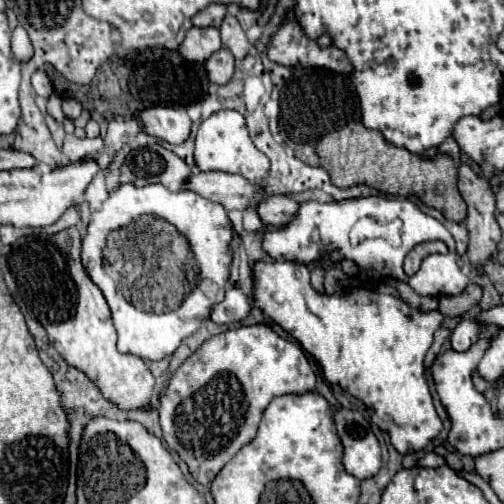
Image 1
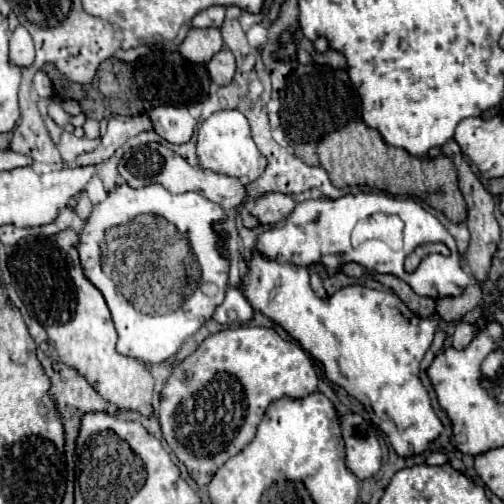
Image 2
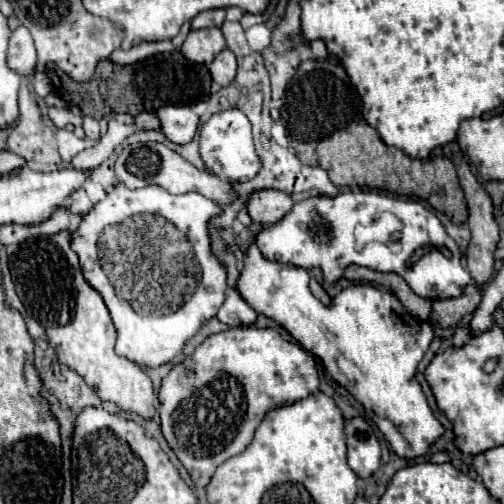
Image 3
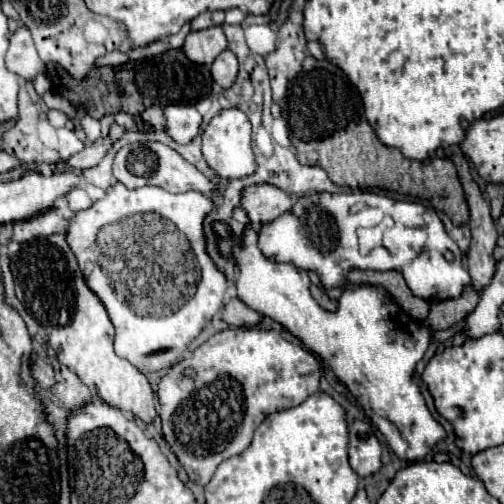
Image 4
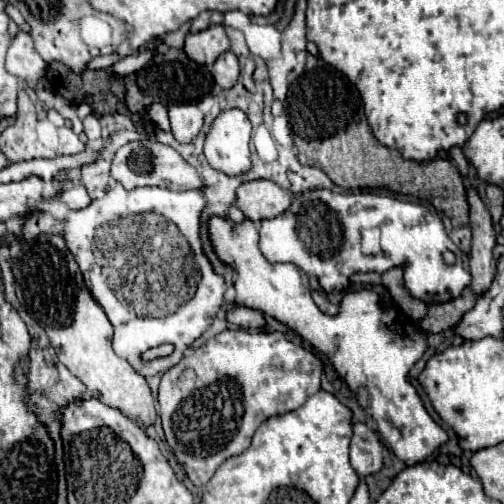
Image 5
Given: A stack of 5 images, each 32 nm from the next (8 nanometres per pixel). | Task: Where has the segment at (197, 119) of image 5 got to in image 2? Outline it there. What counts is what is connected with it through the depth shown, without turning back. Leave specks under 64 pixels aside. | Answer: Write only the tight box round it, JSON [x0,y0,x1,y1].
[146,106,196,144]

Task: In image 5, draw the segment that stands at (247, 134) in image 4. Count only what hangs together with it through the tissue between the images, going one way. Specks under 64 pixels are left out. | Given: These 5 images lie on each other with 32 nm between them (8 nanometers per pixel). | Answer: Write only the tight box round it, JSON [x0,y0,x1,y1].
[204,110,250,176]

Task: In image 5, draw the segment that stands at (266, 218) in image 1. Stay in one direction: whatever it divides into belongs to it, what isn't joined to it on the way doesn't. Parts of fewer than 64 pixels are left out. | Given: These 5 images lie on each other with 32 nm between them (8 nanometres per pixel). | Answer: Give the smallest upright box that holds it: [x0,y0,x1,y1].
[236,180,292,224]

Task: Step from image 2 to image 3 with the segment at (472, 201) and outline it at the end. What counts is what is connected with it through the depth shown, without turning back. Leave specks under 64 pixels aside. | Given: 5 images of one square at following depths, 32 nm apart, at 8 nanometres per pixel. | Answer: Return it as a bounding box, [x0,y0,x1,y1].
[456,161,500,286]

